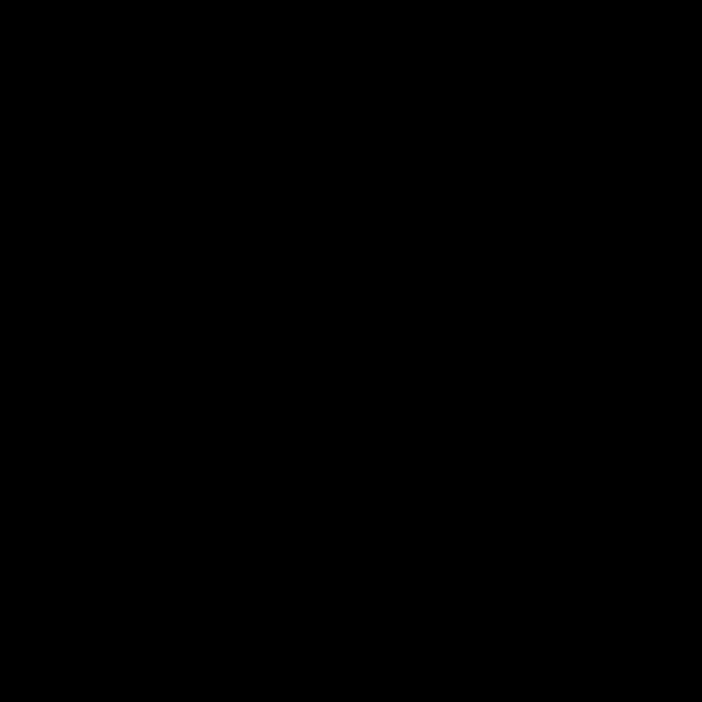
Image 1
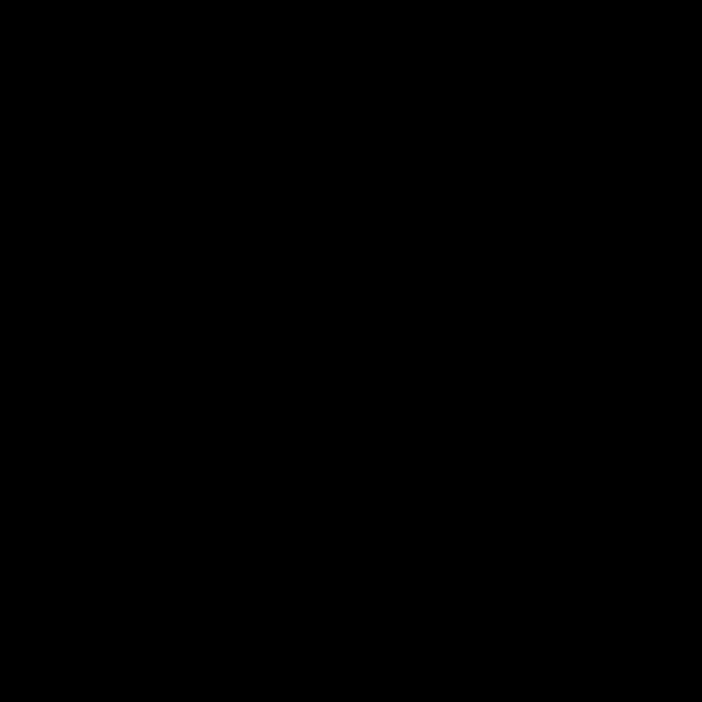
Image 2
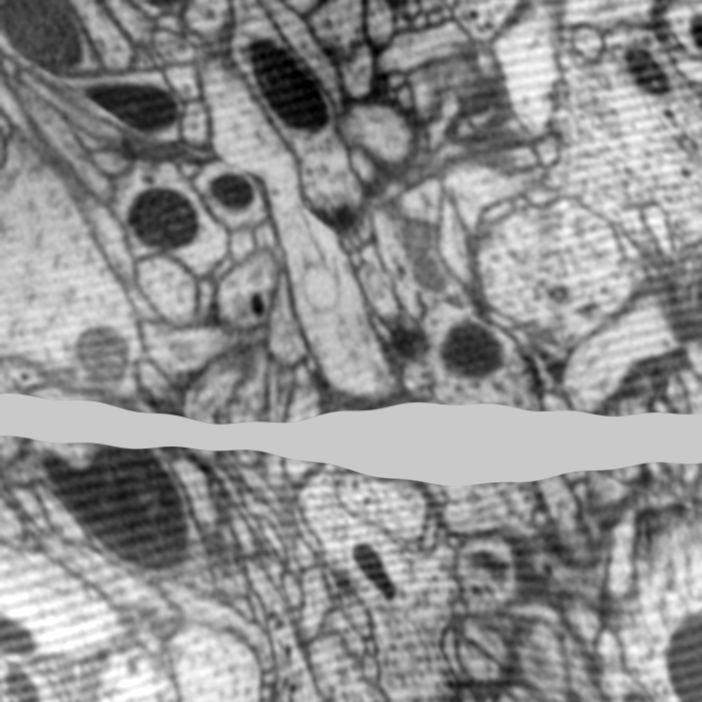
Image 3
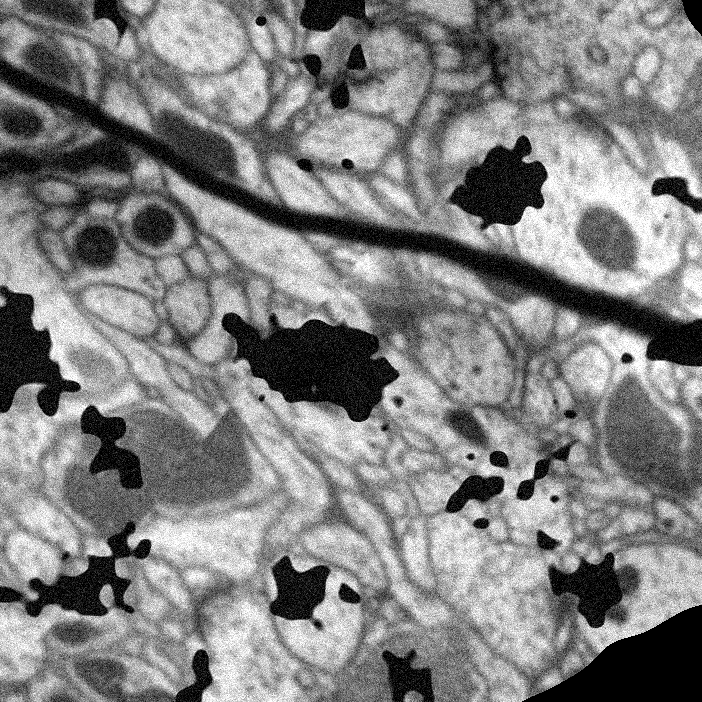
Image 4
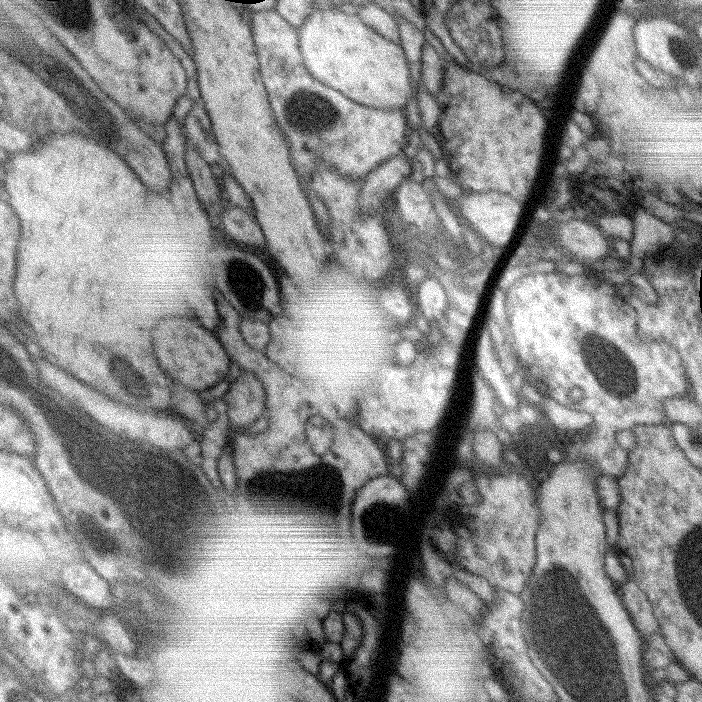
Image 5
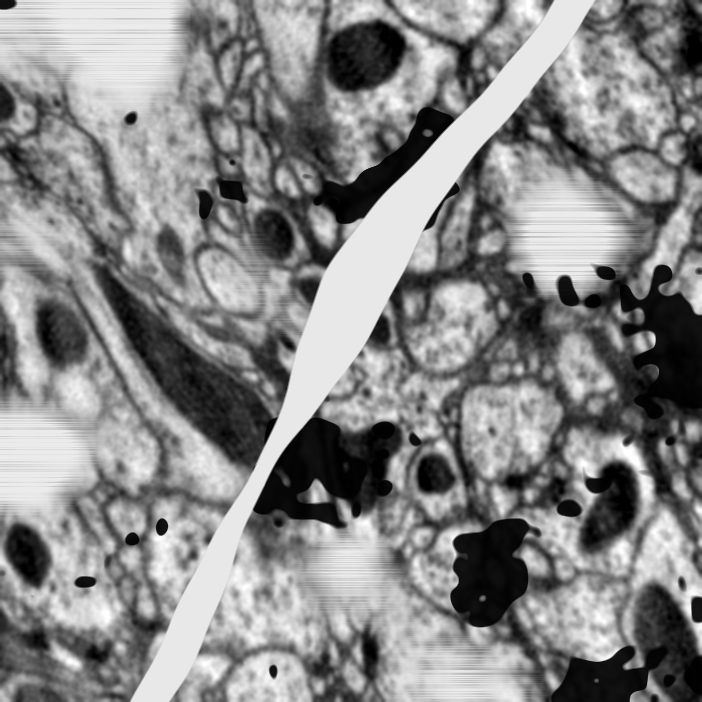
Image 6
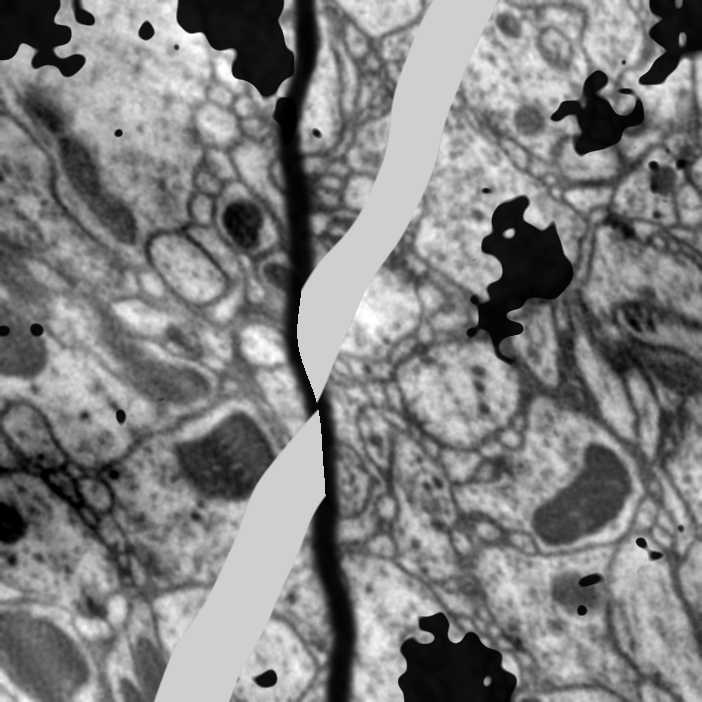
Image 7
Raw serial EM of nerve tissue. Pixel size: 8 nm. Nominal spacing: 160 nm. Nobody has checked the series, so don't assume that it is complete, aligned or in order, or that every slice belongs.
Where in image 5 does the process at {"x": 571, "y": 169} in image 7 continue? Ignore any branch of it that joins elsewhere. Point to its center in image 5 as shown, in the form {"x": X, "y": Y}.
{"x": 505, "y": 220}

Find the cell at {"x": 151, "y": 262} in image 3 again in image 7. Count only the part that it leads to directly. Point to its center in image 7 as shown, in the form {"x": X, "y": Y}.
{"x": 194, "y": 277}

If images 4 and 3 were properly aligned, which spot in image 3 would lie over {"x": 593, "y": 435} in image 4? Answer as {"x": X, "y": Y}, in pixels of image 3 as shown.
{"x": 489, "y": 635}

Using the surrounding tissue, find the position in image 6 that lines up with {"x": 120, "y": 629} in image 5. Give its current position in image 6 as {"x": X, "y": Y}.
{"x": 154, "y": 567}

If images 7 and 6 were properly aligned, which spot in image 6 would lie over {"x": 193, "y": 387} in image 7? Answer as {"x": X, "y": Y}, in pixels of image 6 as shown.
{"x": 250, "y": 414}

